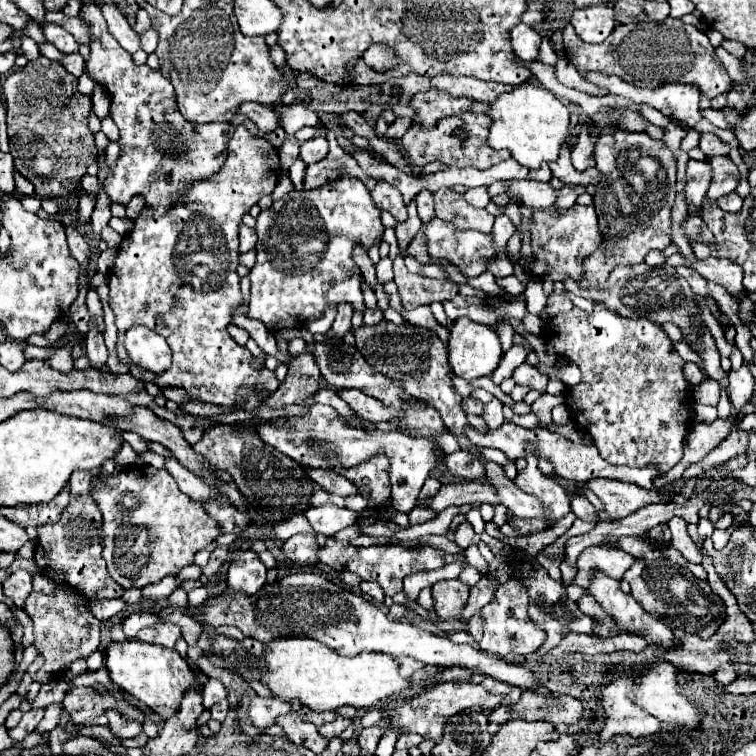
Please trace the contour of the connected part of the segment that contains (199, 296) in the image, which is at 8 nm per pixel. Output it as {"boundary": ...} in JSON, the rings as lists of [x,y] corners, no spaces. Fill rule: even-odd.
{"boundary":[[[237,125],[227,147],[227,161],[217,175],[195,183],[159,219],[153,219],[145,207],[135,219],[133,231],[123,237],[117,261],[109,271],[109,303],[119,331],[115,349],[127,363],[123,335],[131,323],[143,323],[163,335],[173,351],[173,365],[157,377],[159,389],[183,387],[191,397],[233,405],[237,389],[247,385],[249,395],[241,409],[251,411],[261,401],[257,397],[259,385],[271,393],[279,387],[275,373],[265,367],[255,369],[247,347],[237,345],[227,333],[233,309],[243,301],[237,275],[237,229],[243,215],[261,197],[271,195],[279,175],[278,150],[263,137],[251,135],[245,125]]]}

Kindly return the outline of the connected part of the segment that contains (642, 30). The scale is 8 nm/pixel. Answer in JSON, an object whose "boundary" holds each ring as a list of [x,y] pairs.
{"boundary":[[[667,17],[665,21],[639,21],[629,25],[617,25],[615,31],[599,45],[581,41],[575,35],[573,25],[563,29],[563,45],[567,59],[579,73],[599,71],[605,75],[617,75],[625,83],[635,87],[661,87],[663,83],[687,83],[697,85],[701,95],[715,99],[735,89],[723,63],[717,59],[709,37],[693,25],[685,25],[681,19]]]}

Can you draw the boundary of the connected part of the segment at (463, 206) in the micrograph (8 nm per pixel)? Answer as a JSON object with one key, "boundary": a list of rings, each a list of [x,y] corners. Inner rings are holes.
{"boundary":[[[441,187],[433,193],[435,199],[435,215],[443,221],[455,225],[455,229],[475,229],[483,233],[491,233],[491,215],[485,209],[471,207],[463,195],[455,193],[451,187]]]}

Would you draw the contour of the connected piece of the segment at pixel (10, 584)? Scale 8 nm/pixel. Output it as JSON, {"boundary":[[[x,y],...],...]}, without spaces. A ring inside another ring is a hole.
{"boundary":[[[17,569],[15,573],[11,573],[11,577],[3,583],[3,593],[13,599],[13,603],[21,609],[25,605],[25,599],[31,593],[31,575],[23,569]]]}

